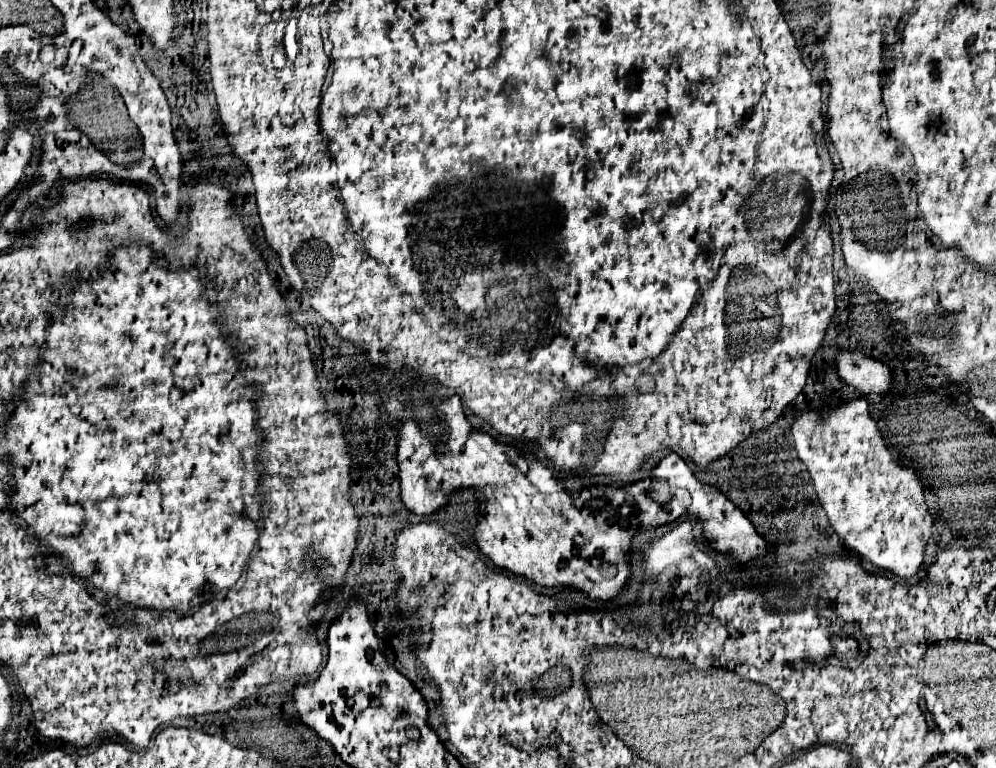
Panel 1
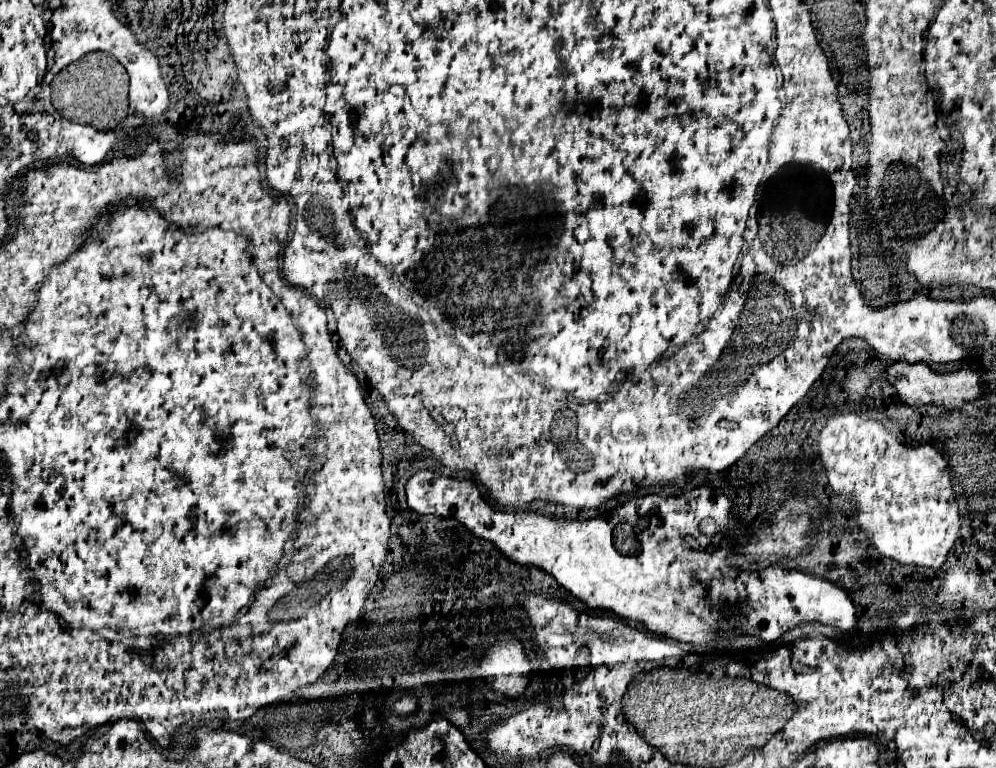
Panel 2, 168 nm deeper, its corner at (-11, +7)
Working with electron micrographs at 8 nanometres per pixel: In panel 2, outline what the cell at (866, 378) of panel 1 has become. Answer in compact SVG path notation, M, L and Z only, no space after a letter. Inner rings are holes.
M892 362L886 366L884 372L886 372L886 380L896 388L898 396L910 406L936 402L946 408L956 408L956 406L980 396L980 376L970 370L960 370L960 372L952 372L952 374L936 374L924 362L918 362L918 364Z

